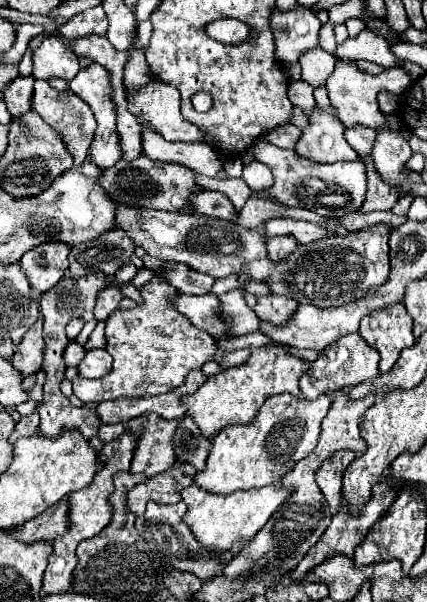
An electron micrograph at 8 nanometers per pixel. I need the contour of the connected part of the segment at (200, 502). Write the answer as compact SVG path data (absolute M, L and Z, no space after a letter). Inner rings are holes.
M189 485L181 491L183 501L187 503L187 513L183 515L183 523L193 531L195 539L201 547L215 553L225 553L233 547L233 543L243 541L249 543L255 533L267 523L267 519L275 513L275 509L289 497L289 489L281 485L271 485L263 489L249 489L249 491L235 491L233 495L213 495L197 485Z

